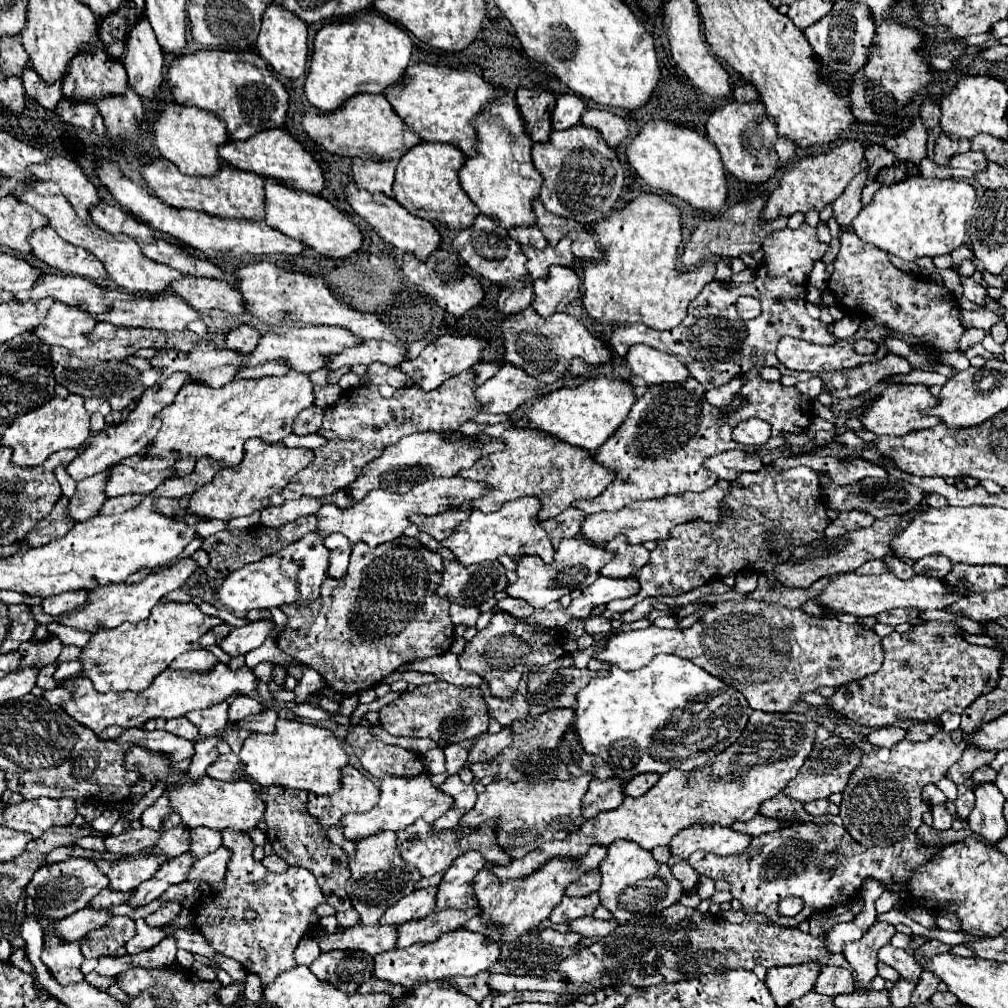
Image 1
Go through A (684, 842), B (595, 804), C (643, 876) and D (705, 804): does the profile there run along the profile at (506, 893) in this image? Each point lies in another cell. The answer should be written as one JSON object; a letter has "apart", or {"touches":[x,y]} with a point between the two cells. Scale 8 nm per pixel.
{"A":"apart","B":"apart","C":{"touches":[603,857]},"D":{"touches":[544,863]}}

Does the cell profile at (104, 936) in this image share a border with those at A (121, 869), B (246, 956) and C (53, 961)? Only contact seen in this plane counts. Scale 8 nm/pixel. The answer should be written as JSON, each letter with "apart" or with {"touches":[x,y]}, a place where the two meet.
{"A":"apart","B":"apart","C":{"touches":[81,950]}}

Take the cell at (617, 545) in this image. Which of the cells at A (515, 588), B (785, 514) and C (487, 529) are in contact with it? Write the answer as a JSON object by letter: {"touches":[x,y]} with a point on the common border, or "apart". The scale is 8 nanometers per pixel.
{"A":{"touches":[609,561]},"B":{"touches":[643,565]},"C":"apart"}

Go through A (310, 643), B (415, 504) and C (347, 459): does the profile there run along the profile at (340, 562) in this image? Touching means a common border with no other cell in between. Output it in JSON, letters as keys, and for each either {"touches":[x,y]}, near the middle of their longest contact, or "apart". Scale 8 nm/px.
{"A":{"touches":[347,567]},"B":{"touches":[342,535]},"C":"apart"}

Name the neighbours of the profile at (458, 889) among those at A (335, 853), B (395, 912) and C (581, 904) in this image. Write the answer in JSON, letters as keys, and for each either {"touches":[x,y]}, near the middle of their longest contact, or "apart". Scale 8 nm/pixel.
{"A":"apart","B":{"touches":[435,899]},"C":"apart"}

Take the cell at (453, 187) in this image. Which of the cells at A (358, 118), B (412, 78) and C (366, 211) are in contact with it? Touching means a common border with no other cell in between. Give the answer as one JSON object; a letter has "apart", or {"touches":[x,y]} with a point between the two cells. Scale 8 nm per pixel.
{"A":{"touches":[409,149]},"B":{"touches":[447,143]},"C":{"touches":[415,215]}}

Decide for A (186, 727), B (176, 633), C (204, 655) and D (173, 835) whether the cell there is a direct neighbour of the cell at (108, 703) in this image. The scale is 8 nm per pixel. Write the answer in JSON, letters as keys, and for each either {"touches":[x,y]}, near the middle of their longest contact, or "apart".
{"A":{"touches":[164,717]},"B":{"touches":[123,690]},"C":{"touches":[193,669]},"D":"apart"}

